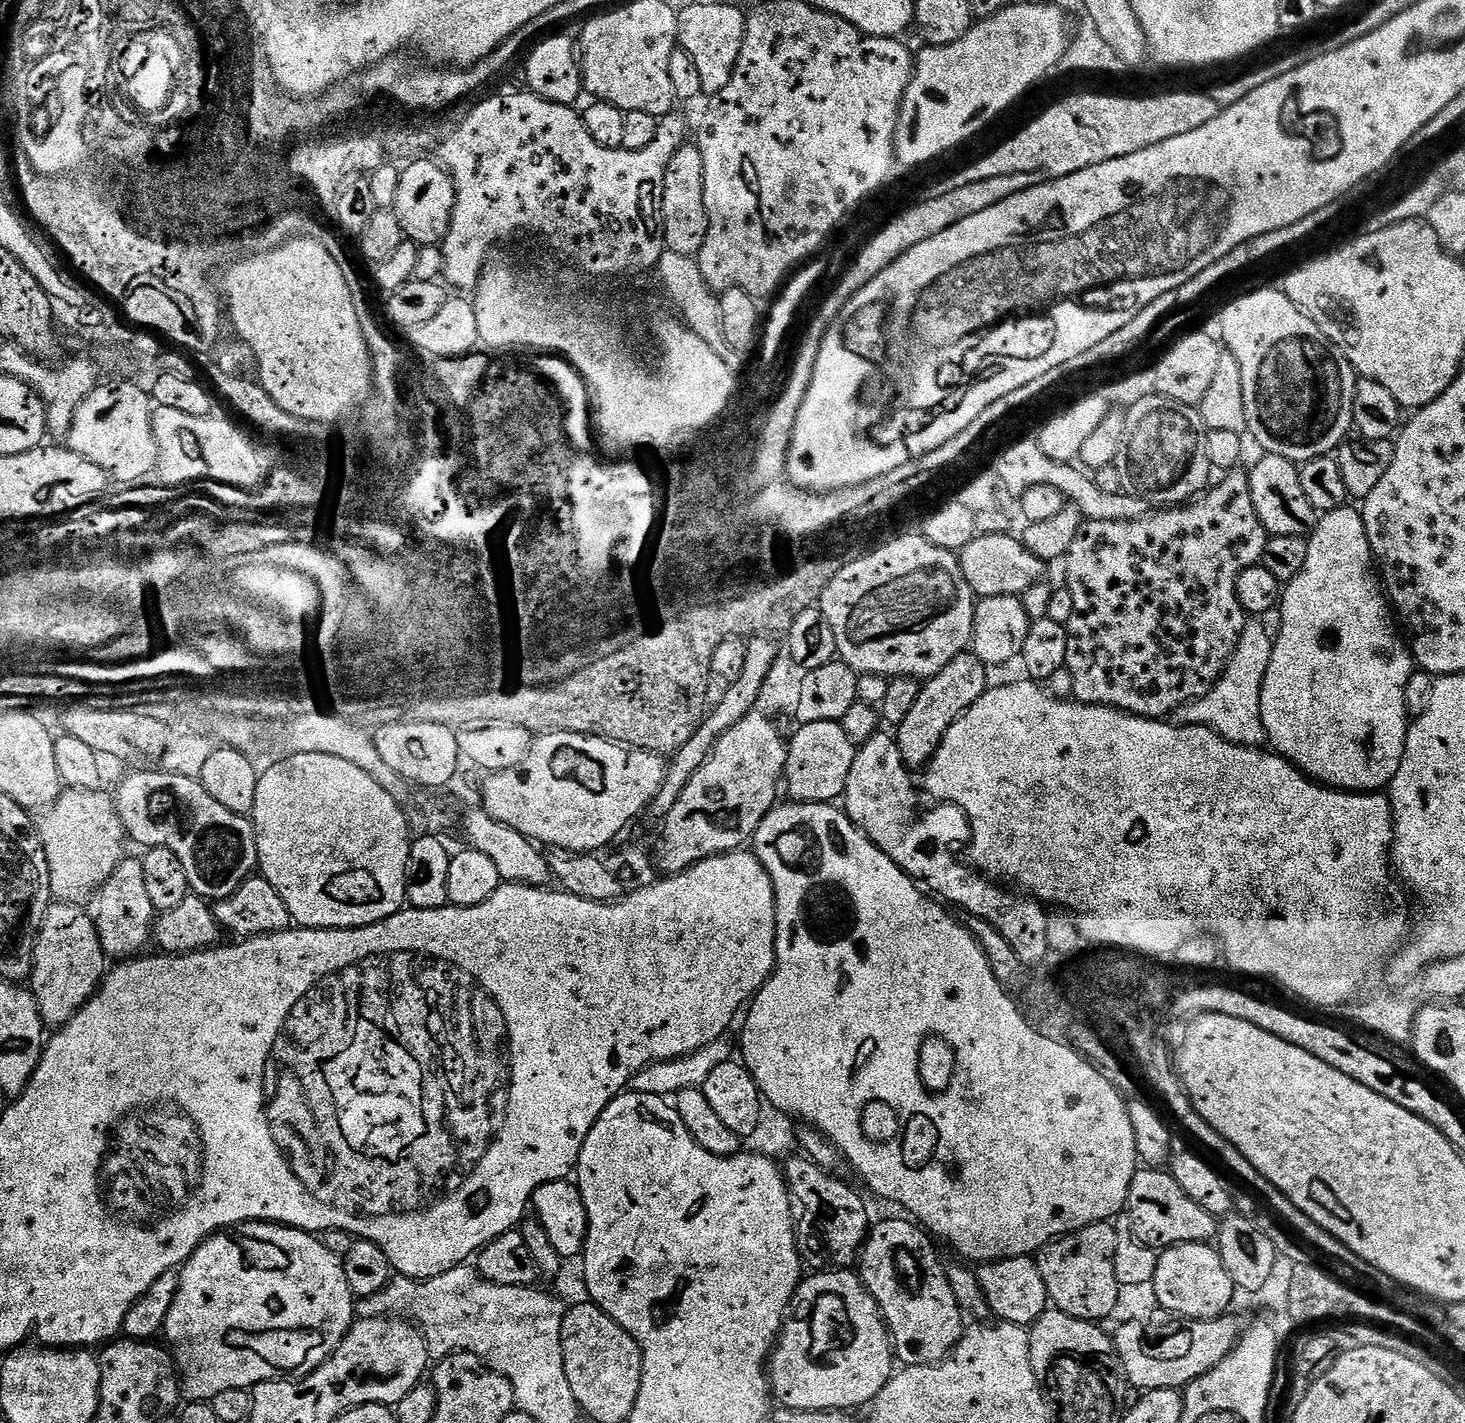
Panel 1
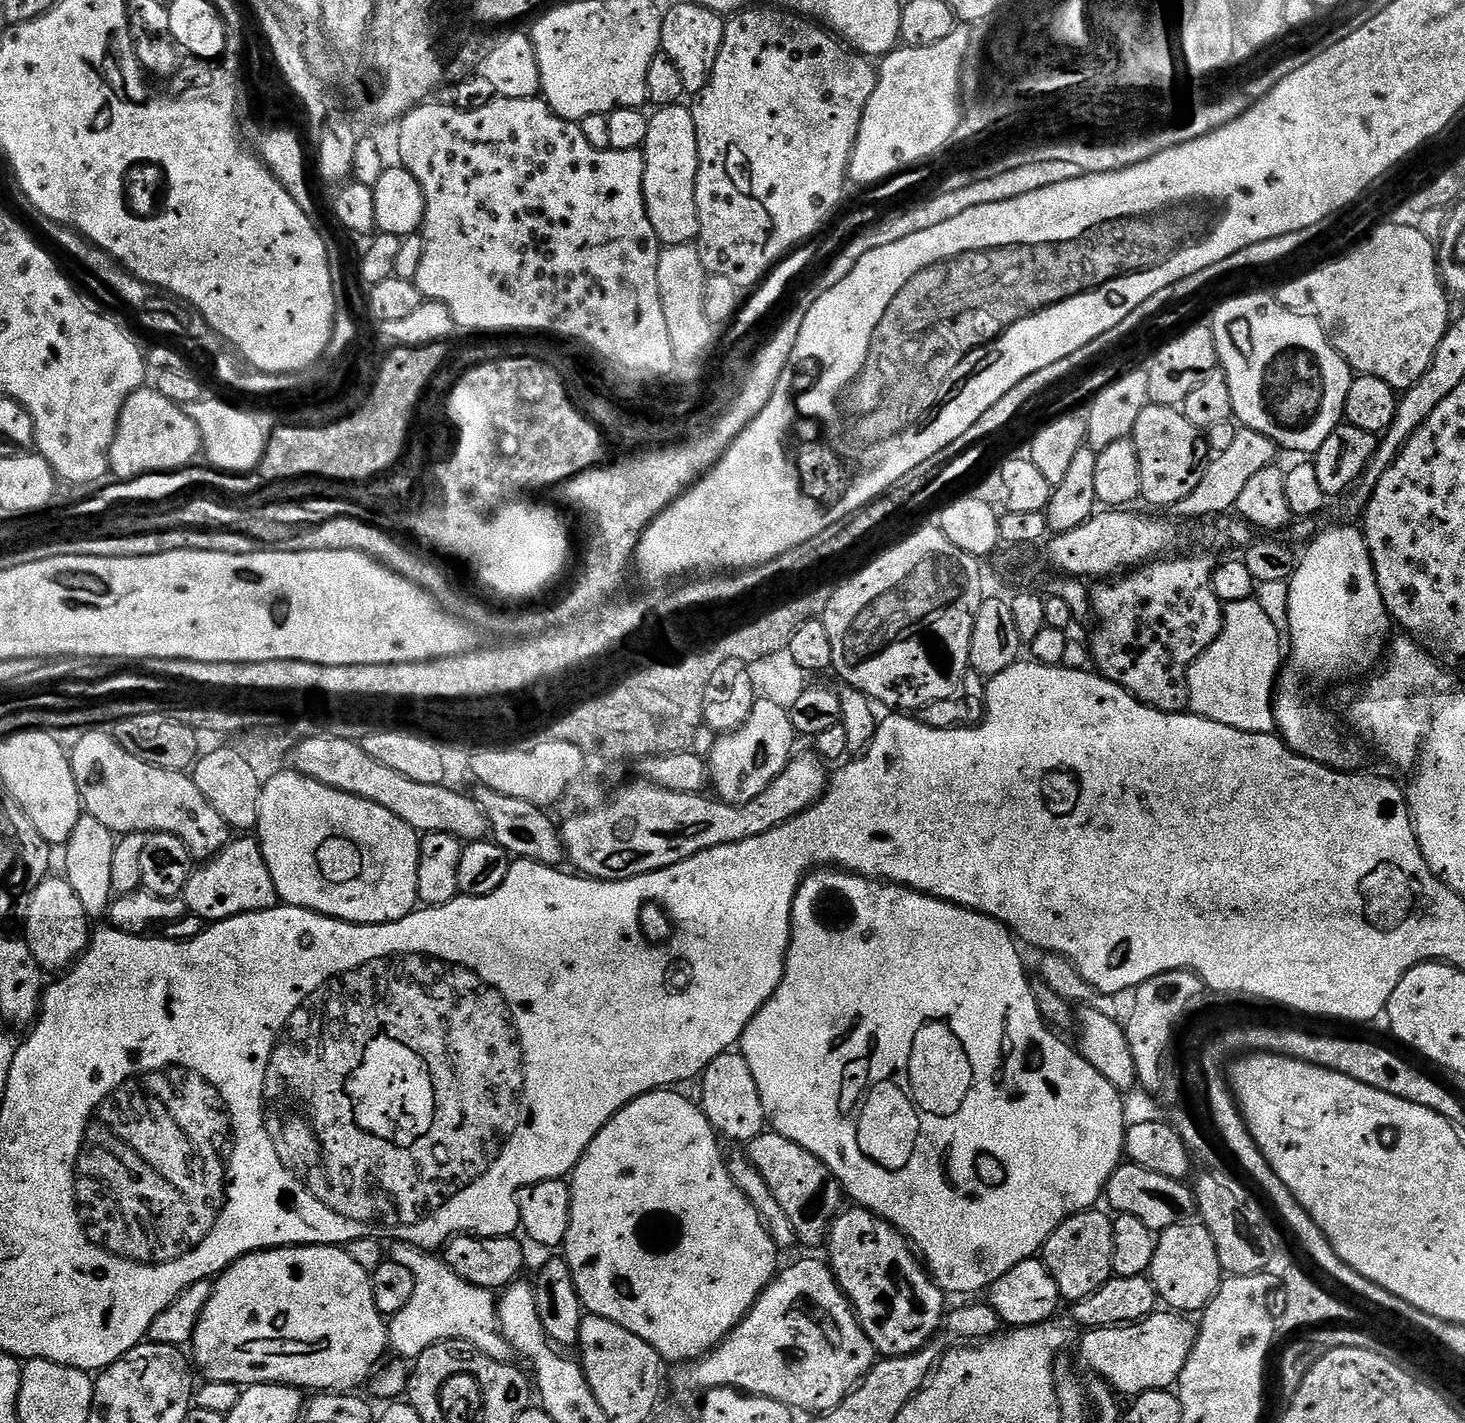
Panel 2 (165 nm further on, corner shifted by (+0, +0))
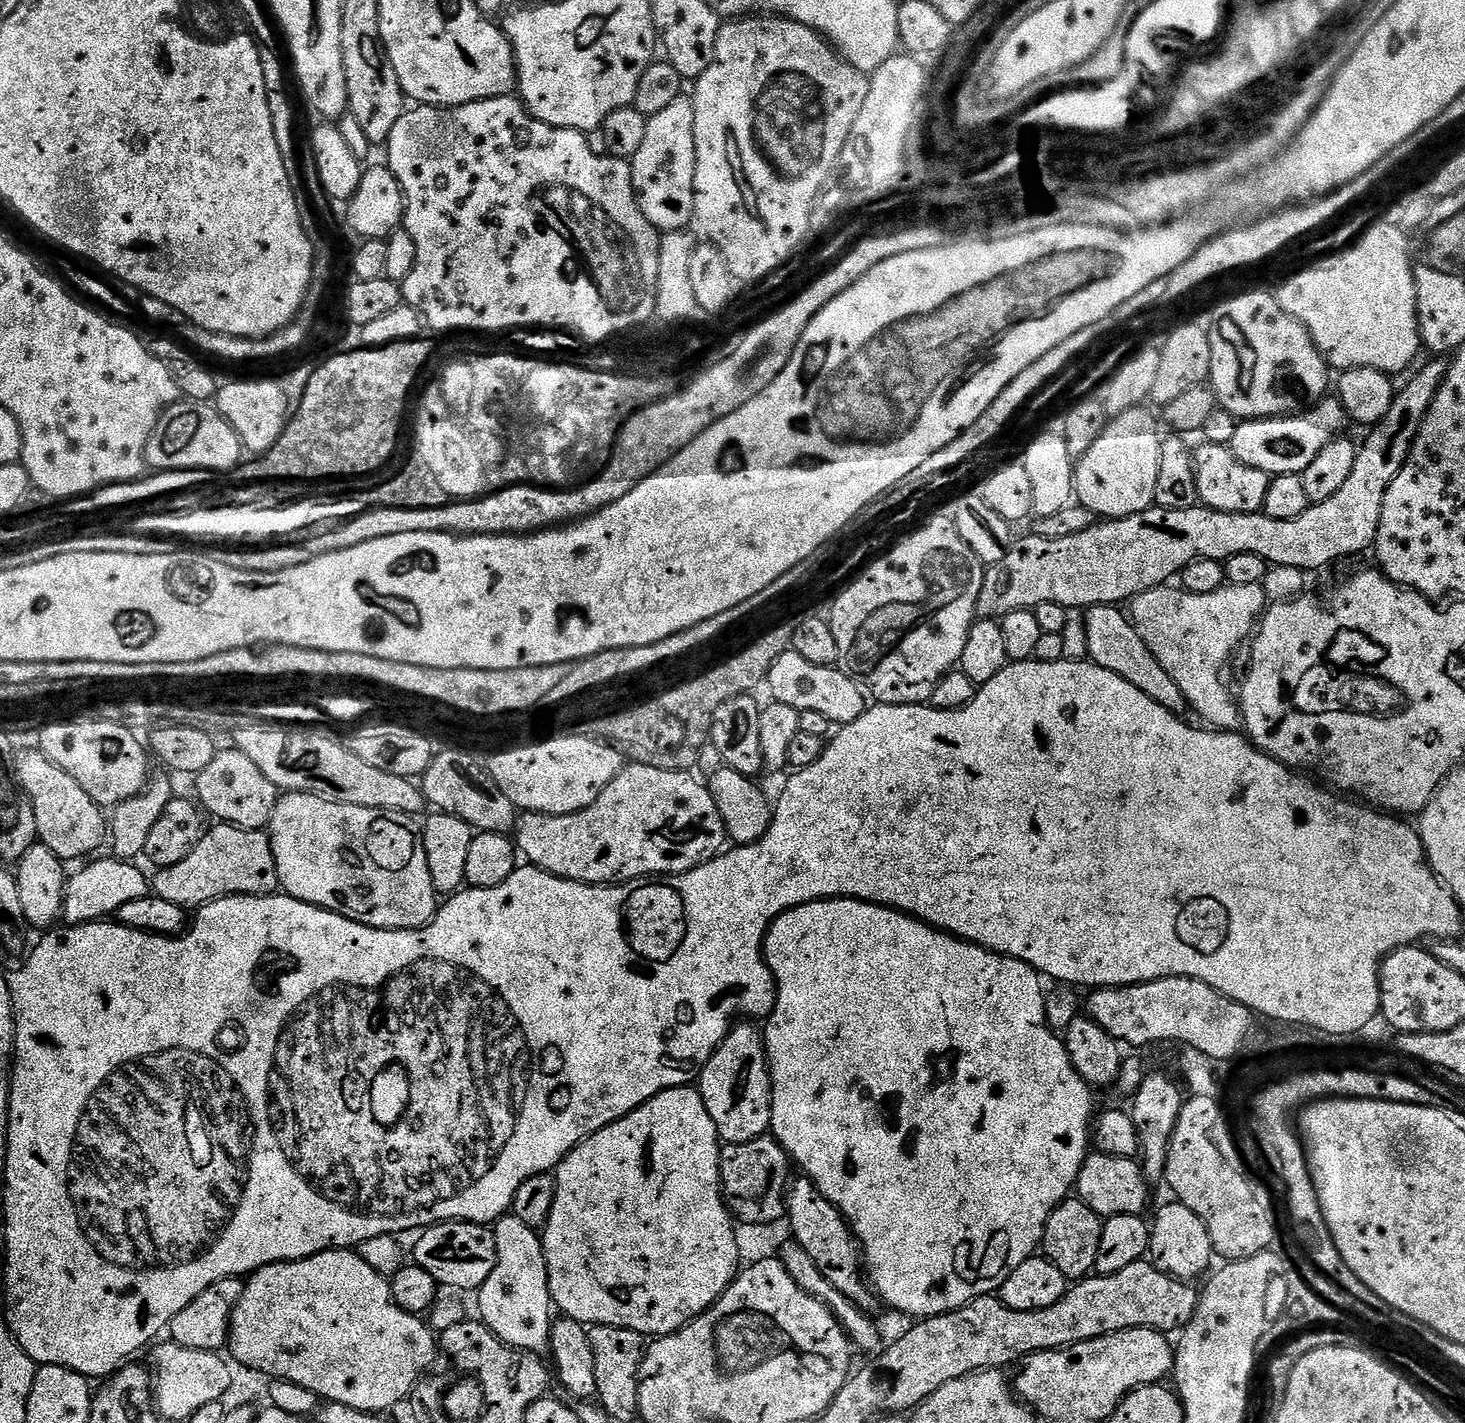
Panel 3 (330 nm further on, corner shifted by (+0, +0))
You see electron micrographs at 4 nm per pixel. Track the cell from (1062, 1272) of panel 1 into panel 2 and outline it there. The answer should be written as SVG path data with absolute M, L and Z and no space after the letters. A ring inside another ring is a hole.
M1089 1210L1070 1217L1044 1243L1042 1259L1065 1301L1075 1302L1090 1298L1107 1280L1113 1279L1112 1255L1114 1254L1113 1217L1107 1211Z

